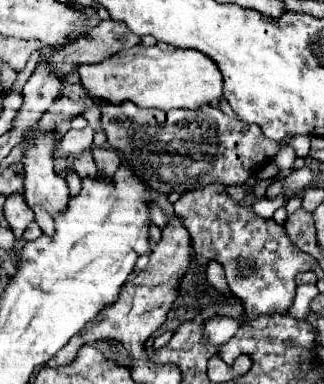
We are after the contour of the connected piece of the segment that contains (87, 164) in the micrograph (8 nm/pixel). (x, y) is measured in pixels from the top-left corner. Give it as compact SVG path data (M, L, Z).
M89 150L75 158L73 168L79 174L79 178L93 178L93 180L97 180L97 176L99 176L97 168L95 168L95 162L93 162L93 156L91 156Z

